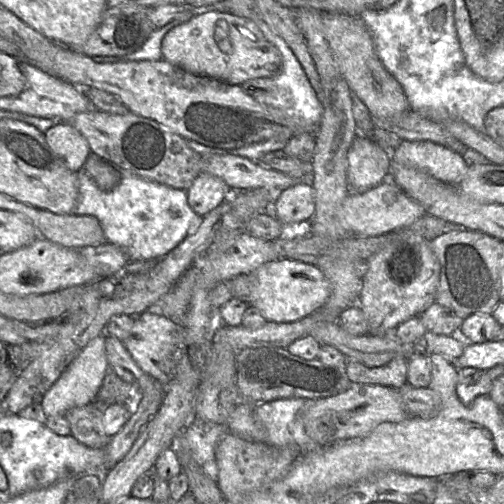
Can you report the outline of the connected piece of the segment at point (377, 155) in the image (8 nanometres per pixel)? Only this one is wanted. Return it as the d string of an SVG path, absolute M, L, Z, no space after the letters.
M358 137L348 153L348 184L352 192L363 192L389 178L391 156L374 140Z

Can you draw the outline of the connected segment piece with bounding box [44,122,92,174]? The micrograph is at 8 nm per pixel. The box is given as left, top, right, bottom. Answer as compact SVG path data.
M60 122L44 134L53 152L78 174L92 153L88 140L68 122Z

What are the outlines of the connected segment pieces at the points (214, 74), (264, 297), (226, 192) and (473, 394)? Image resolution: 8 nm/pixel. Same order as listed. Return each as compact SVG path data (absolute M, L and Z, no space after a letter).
M210 11L178 24L162 41L163 60L190 73L208 76L233 85L254 78L272 78L278 73L281 55L256 23L230 13Z
M278 259L256 270L254 288L246 302L255 307L267 322L293 323L321 310L331 294L331 284L316 266L291 259Z
M201 173L187 192L190 207L202 217L232 196L232 190L221 178L208 173Z
M459 369L456 394L463 404L469 405L479 396L489 396L495 380L488 375L488 370Z

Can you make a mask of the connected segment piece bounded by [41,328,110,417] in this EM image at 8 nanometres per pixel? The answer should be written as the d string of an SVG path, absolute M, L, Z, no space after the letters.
M105 332L92 339L70 363L58 380L44 395L41 402L47 417L54 415L64 415L66 411L73 407L83 406L94 402L104 377L110 368L106 357Z

